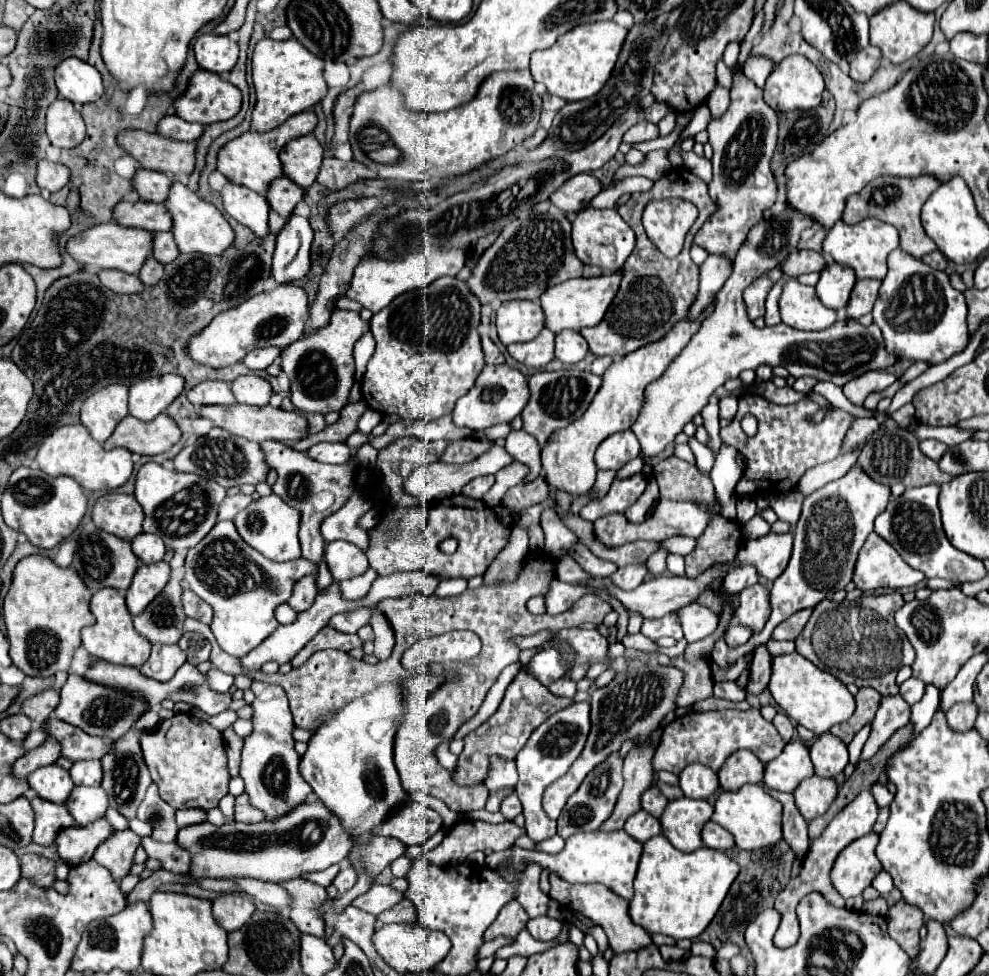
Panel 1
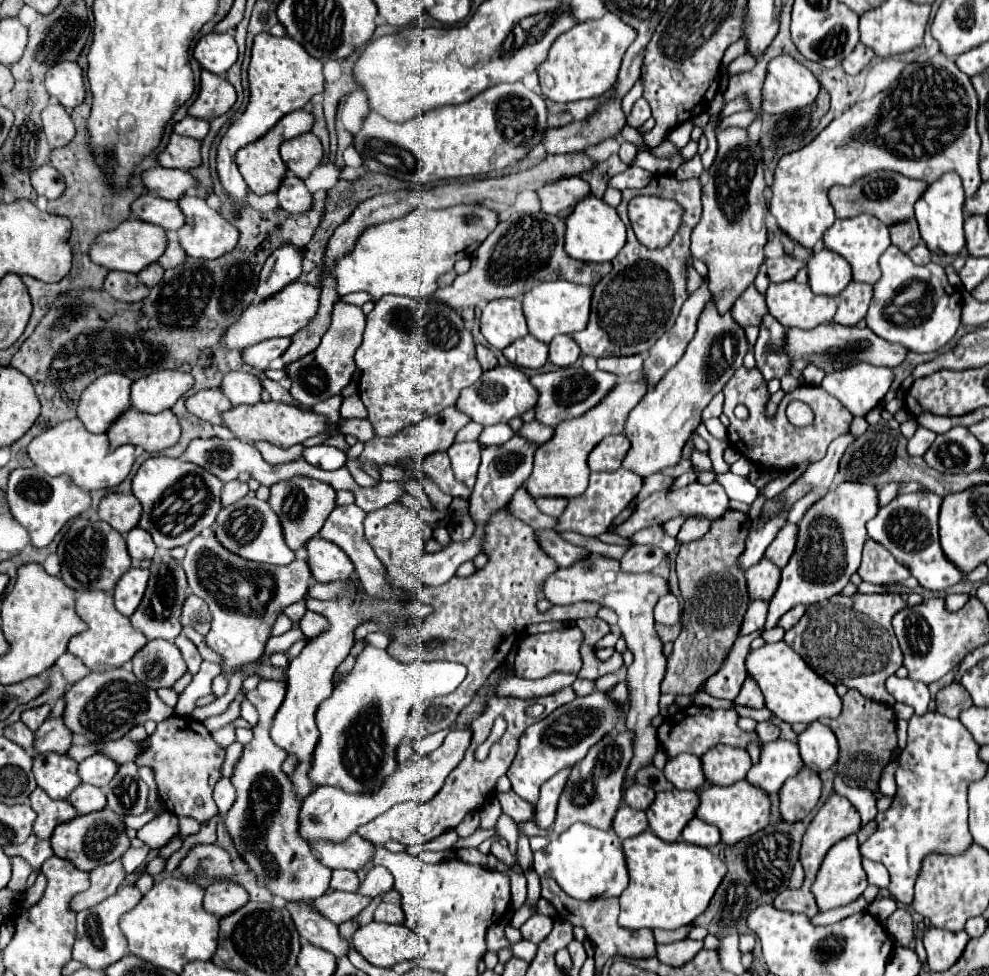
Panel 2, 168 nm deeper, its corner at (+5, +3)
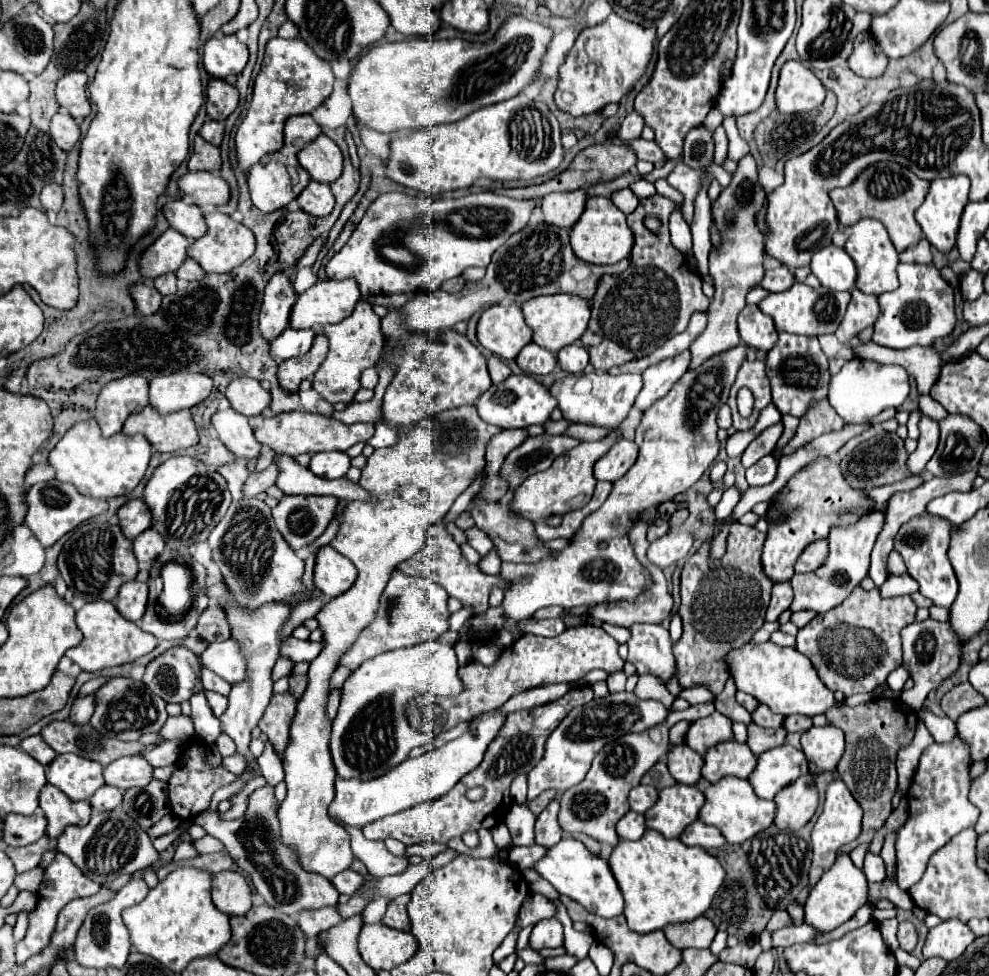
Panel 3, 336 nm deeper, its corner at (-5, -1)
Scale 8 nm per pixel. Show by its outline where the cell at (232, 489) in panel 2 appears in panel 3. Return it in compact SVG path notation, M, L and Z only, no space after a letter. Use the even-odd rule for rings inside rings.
M272 463L270 467L266 467L264 471L260 473L252 473L244 485L244 493L246 497L256 497L258 493L266 491L268 487L272 487L276 483L276 477L278 477L278 467L276 463Z

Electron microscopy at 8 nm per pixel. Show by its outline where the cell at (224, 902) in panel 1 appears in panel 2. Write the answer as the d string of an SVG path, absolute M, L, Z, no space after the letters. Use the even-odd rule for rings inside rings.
M218 881L206 889L204 909L218 919L232 915L250 901L246 889L234 881Z

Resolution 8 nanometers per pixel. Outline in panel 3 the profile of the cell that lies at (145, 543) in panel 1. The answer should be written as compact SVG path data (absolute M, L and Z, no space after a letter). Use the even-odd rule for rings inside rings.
M148 529L134 539L134 555L140 563L154 563L164 551L162 535L156 529Z

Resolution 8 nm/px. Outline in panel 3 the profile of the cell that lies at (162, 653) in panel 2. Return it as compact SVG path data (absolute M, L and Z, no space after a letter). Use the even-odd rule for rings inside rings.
M172 647L148 663L144 685L166 703L184 703L202 691L200 659L186 647Z

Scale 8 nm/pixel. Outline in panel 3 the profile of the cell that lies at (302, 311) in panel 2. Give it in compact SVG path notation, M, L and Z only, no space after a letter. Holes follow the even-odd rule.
M356 279L316 281L316 285L298 295L292 307L290 327L322 329L324 325L340 323L352 315L360 299L362 295Z

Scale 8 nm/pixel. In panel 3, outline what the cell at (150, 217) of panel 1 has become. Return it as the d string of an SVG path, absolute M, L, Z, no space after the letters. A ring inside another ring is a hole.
M184 199L166 203L162 213L176 231L180 231L182 235L186 235L190 239L198 239L208 231L200 207L194 203L188 203Z

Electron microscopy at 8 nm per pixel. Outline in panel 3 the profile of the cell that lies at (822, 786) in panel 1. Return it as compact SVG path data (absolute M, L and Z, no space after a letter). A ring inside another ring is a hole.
M810 773L802 775L796 779L796 783L790 783L782 791L778 791L774 803L776 803L776 817L774 817L776 827L782 829L804 827L818 807L818 791L812 775Z

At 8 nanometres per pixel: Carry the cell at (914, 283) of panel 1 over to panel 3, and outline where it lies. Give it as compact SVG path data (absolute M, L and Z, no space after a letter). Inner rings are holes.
M898 265L900 287L892 293L878 297L880 315L874 323L872 341L890 349L908 349L912 345L934 345L936 339L944 339L956 325L954 317L954 293L952 287L940 277L934 265Z

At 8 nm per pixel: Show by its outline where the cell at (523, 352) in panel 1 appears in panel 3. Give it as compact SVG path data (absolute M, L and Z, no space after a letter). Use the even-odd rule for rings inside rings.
M528 343L516 357L518 367L530 375L548 375L556 367L556 355L538 347L536 343Z

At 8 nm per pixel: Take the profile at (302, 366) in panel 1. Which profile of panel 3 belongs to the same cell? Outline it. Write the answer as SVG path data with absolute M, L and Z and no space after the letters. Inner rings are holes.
M360 301L354 309L354 313L346 319L346 321L340 321L338 325L326 325L322 327L322 335L328 337L328 355L326 359L322 361L322 365L318 367L318 371L314 373L314 379L312 379L312 387L318 391L318 395L322 399L326 399L328 403L352 403L354 401L354 395L356 391L360 389L360 373L366 369L366 367L374 367L380 353L382 353L382 347L384 347L384 335L382 335L382 329L380 329L380 317L372 311L372 305L368 301Z

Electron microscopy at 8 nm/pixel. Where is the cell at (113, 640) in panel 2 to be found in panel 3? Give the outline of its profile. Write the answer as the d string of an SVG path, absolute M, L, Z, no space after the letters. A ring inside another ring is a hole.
M108 601L86 603L80 611L76 611L76 625L82 631L84 639L80 645L68 649L66 657L72 659L82 671L100 671L106 667L116 667L136 661L138 657L148 655L158 645L154 635L144 633L136 623L126 621Z

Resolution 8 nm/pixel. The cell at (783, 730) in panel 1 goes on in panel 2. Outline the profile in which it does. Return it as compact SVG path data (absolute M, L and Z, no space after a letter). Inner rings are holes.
M762 721L762 723L758 723L756 733L760 735L760 739L764 743L768 743L768 741L776 741L780 737L780 727L774 725L772 721Z

